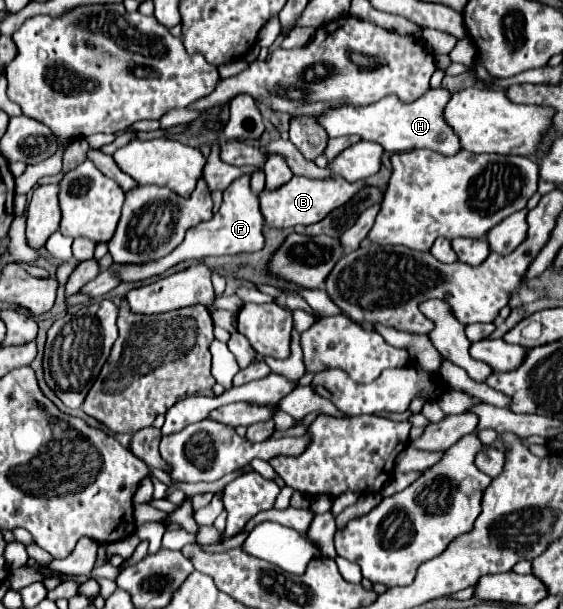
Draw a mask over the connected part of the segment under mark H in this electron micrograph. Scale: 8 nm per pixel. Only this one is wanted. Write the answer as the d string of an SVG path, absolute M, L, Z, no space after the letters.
M444 87L438 89L428 89L420 99L414 103L402 103L398 97L390 95L384 97L372 105L366 107L354 107L354 105L342 105L336 109L326 111L324 115L318 117L320 125L326 129L328 137L342 137L342 135L360 135L366 141L380 143L384 151L392 153L402 153L410 149L432 149L442 155L454 155L462 151L458 145L458 135L450 125L442 121L442 109L446 107L446 101L450 101L452 93Z

